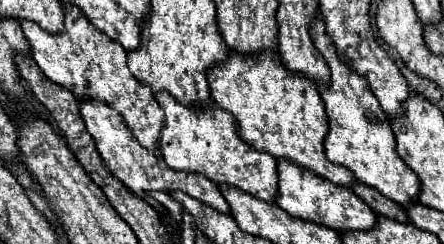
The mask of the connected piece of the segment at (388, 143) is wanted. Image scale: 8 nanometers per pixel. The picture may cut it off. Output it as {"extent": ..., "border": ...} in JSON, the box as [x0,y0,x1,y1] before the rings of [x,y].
{"extent":[310,19,420,207],"border":[[[318,19],[310,25],[310,35],[312,35],[316,49],[322,53],[322,57],[326,59],[326,63],[330,67],[330,85],[318,87],[322,99],[324,99],[324,105],[326,105],[328,119],[330,119],[330,131],[324,141],[326,157],[332,163],[350,169],[354,173],[356,181],[360,181],[368,187],[374,187],[376,191],[380,191],[384,197],[392,199],[398,205],[406,207],[406,205],[418,201],[420,181],[412,173],[412,169],[398,157],[396,139],[394,139],[390,121],[388,121],[386,113],[382,111],[382,107],[378,105],[378,99],[374,97],[374,93],[370,93],[366,79],[360,77],[358,73],[354,73],[348,65],[344,65],[338,59],[332,41],[324,33],[322,19]]]}

